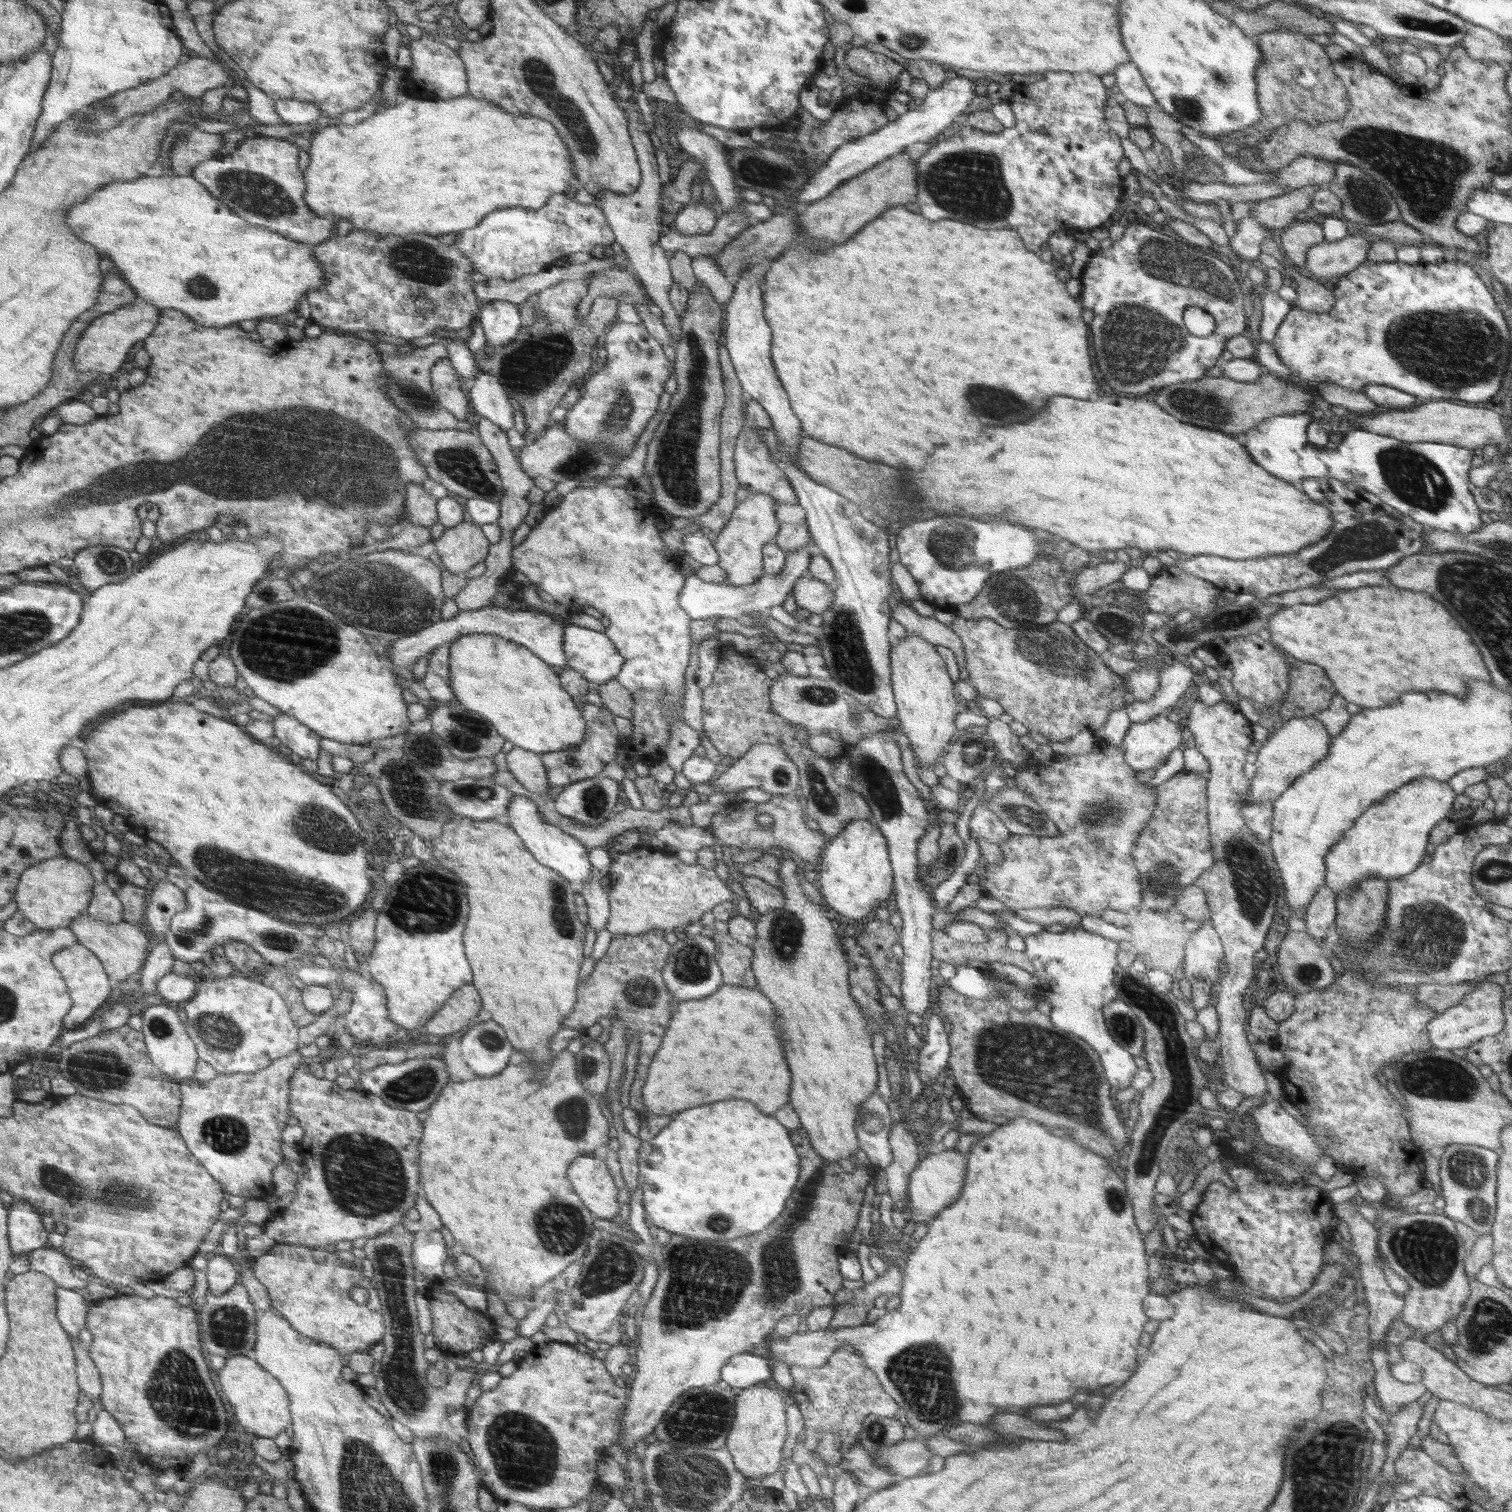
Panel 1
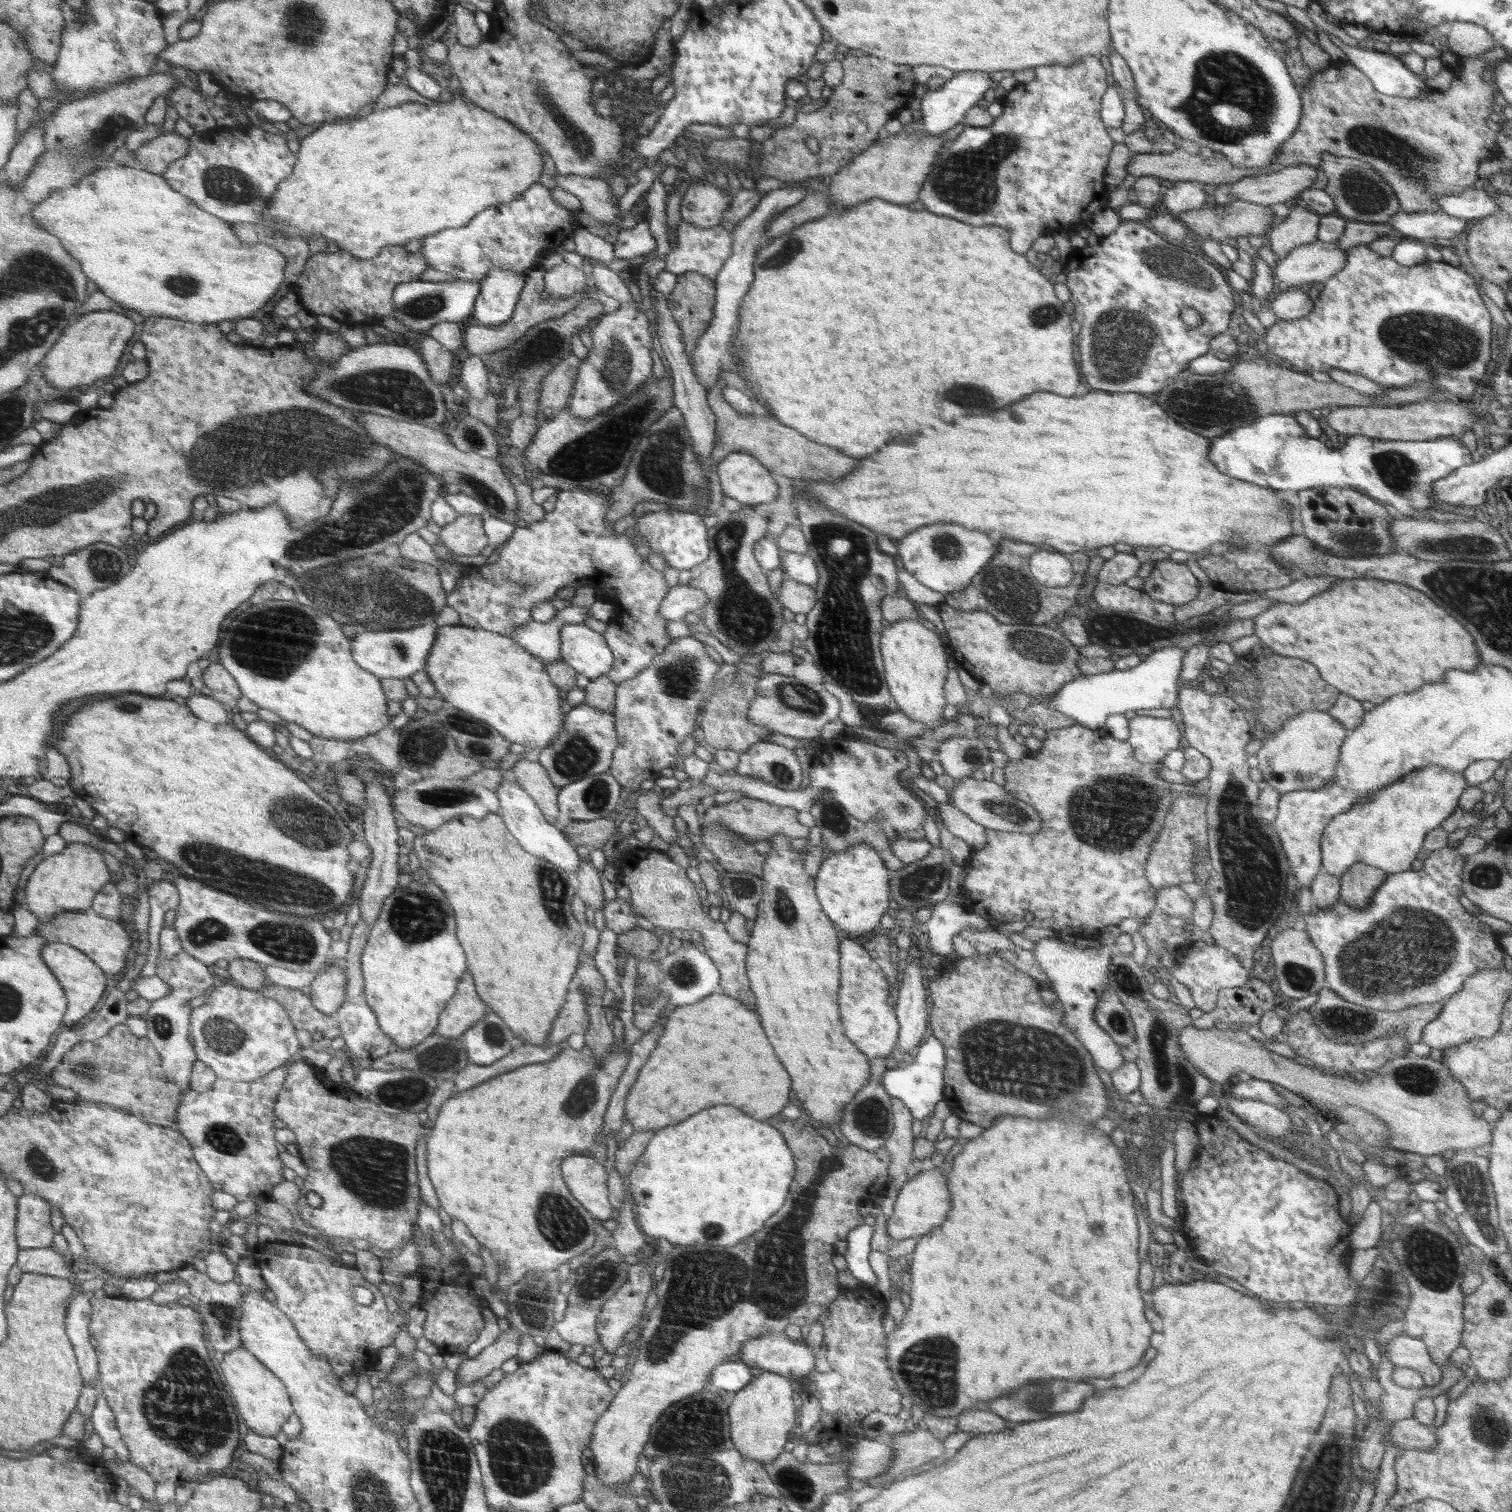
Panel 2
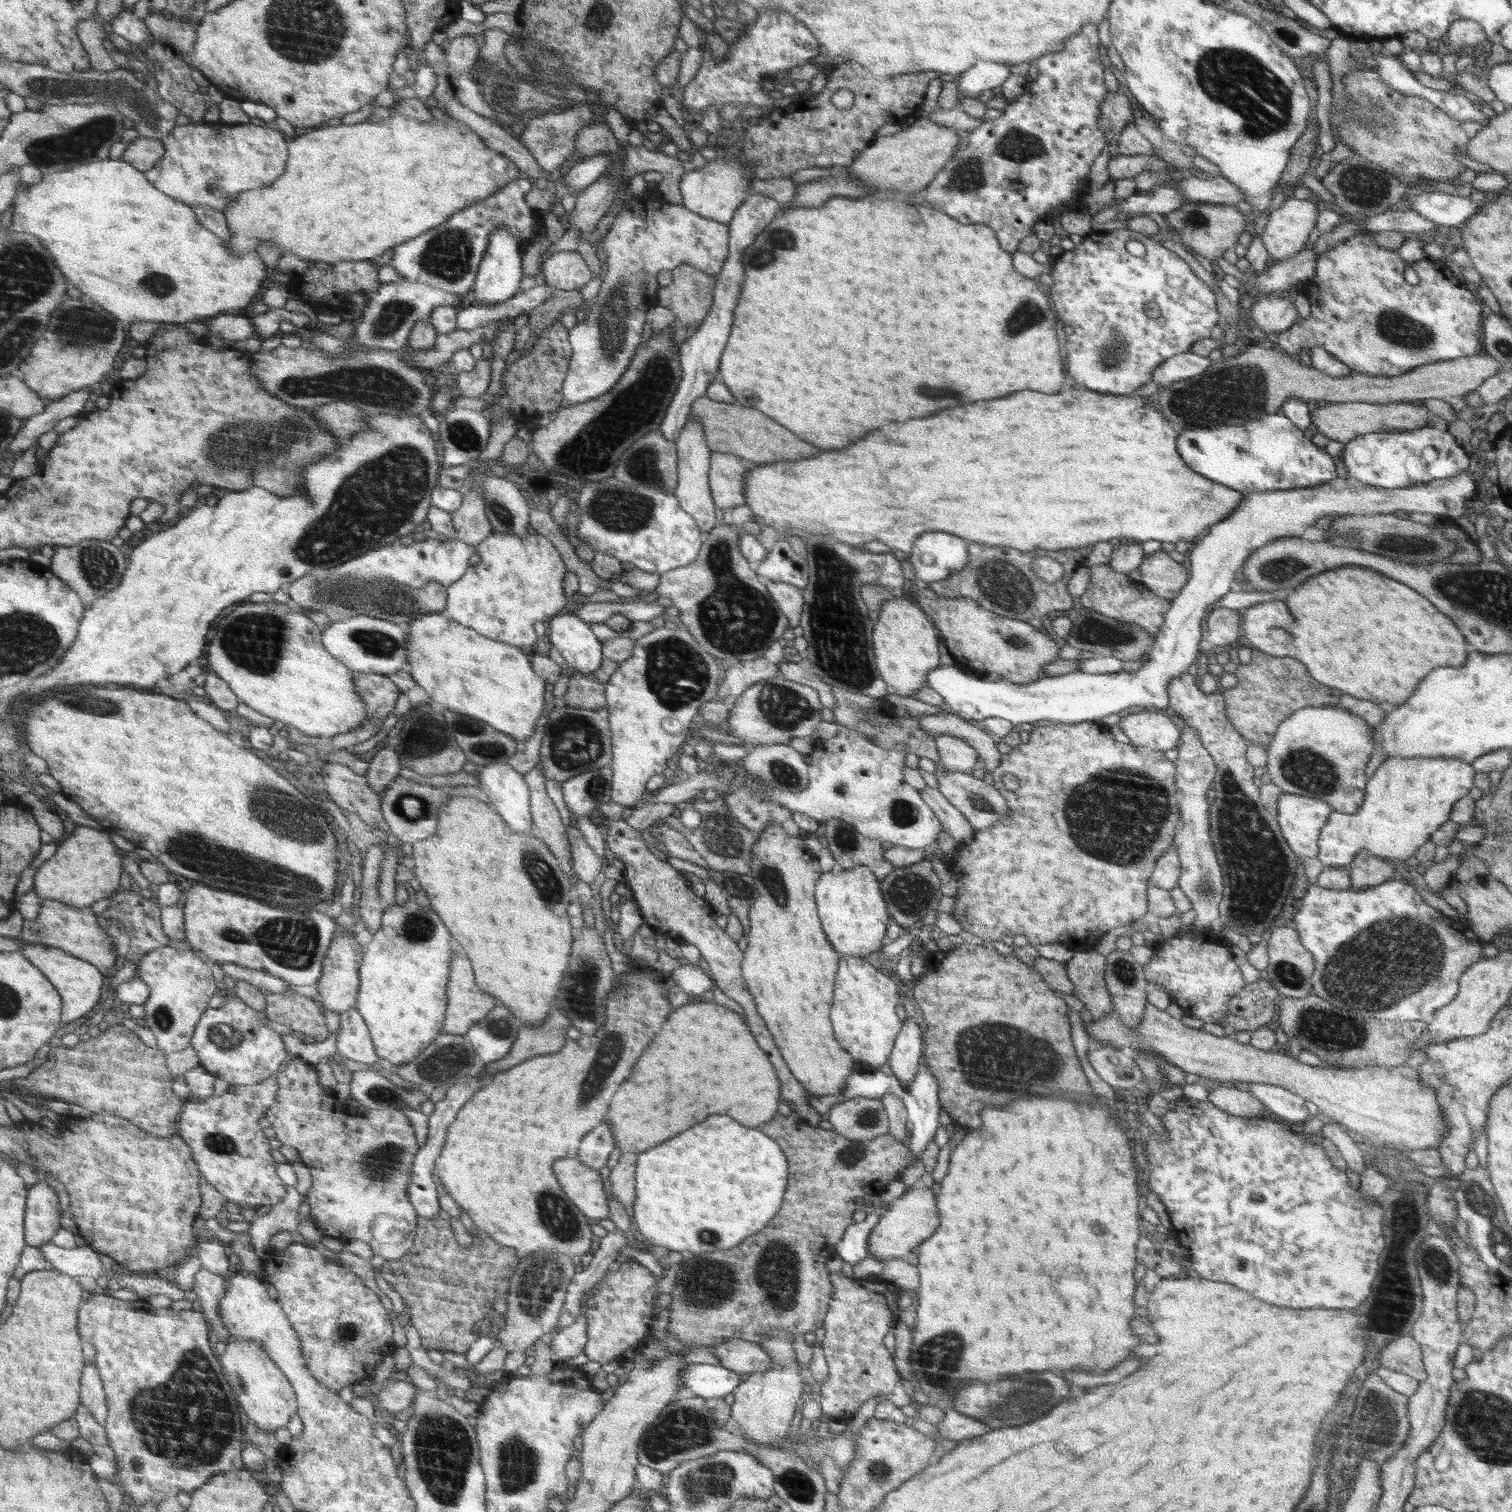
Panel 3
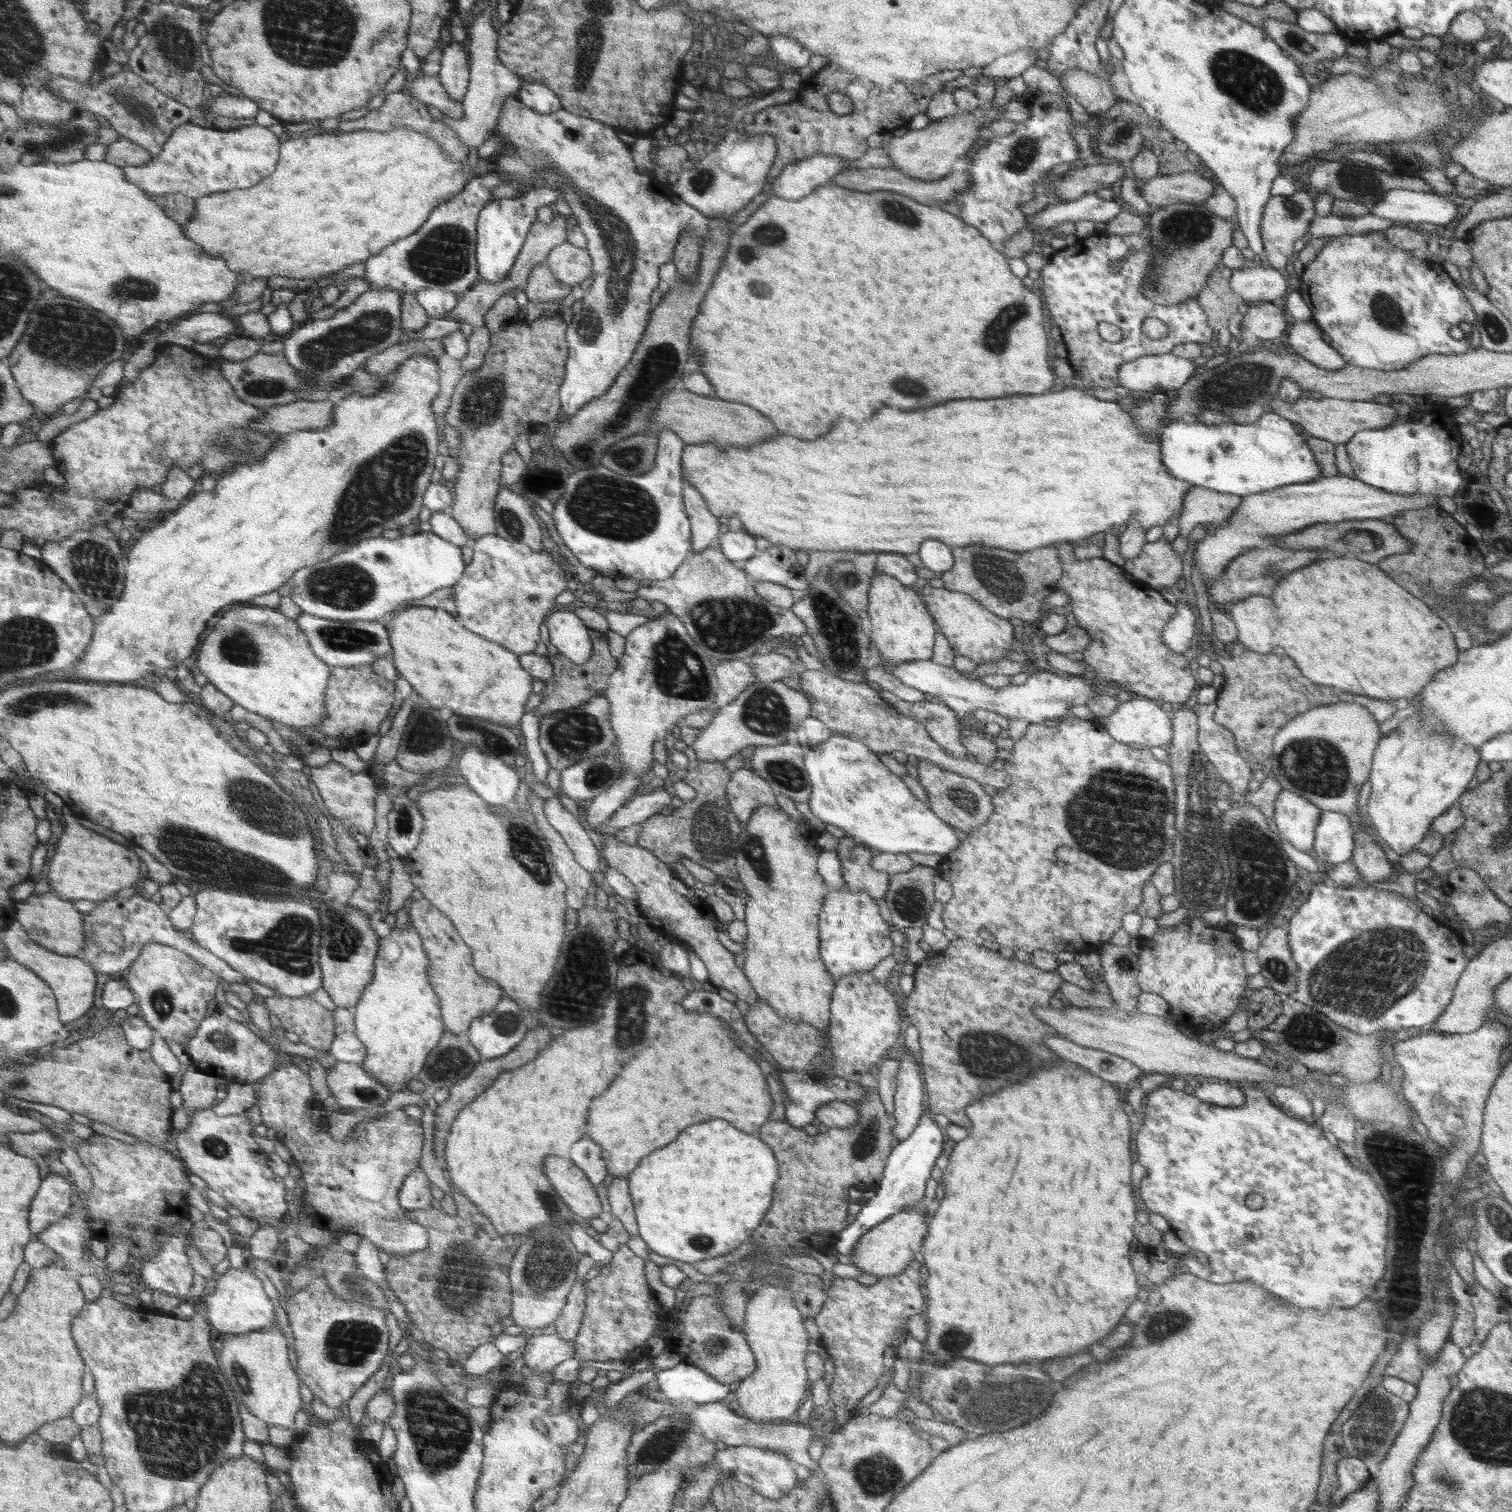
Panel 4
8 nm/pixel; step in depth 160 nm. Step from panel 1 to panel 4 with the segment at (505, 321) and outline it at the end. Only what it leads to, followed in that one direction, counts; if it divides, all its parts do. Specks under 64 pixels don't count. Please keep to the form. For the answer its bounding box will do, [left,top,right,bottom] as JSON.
[475,186,559,282]

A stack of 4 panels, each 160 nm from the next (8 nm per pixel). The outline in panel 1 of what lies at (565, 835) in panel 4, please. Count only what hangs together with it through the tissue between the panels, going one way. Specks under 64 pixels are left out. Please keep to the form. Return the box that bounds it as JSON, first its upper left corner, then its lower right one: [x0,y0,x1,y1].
[578,876,609,933]

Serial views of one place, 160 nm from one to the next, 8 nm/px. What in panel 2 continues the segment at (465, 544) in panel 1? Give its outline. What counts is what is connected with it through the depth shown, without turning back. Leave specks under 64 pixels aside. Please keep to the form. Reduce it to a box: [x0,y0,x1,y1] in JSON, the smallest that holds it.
[438,516,488,561]

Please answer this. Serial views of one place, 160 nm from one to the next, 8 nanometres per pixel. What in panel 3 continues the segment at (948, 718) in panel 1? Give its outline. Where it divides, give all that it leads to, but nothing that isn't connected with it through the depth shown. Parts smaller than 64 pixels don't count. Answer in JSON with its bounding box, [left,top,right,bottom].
[874,598,940,697]

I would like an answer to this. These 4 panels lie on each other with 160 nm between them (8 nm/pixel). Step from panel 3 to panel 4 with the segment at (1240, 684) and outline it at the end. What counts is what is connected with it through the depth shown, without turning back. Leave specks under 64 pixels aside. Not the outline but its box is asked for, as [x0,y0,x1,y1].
[1213,642,1338,764]

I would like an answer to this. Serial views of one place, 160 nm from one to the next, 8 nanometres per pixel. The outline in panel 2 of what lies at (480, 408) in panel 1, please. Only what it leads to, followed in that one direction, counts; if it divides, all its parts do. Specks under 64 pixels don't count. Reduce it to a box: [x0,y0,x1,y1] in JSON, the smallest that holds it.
[457,355,489,400]

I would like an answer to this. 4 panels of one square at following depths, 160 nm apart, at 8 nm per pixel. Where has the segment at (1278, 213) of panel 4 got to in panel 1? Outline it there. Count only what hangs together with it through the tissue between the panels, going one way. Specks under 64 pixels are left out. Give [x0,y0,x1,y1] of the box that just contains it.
[1279,217,1324,267]

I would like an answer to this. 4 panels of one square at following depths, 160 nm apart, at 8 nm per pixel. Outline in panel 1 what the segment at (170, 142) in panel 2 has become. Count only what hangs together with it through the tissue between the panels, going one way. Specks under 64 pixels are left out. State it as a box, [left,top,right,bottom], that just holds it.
[171,129,225,176]

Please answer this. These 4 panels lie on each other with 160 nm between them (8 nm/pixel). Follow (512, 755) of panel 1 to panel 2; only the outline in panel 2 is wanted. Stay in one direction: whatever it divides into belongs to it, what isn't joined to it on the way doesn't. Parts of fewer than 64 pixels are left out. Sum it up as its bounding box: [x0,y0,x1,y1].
[508,758,559,824]

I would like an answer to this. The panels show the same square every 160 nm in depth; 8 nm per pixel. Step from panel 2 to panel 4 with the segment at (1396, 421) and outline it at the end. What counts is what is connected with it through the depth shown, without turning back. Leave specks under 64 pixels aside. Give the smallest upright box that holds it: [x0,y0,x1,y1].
[1270,395,1397,444]

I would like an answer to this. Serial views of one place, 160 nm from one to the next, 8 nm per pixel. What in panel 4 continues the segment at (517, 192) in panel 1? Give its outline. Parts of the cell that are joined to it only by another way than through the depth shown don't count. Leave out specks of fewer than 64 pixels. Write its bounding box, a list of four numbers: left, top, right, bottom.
[183,126,481,280]

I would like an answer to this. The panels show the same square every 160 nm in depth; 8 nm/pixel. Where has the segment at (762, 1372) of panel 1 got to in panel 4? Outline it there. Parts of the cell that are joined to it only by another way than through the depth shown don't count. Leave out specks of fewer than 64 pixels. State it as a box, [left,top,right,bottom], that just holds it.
[656,1362,734,1405]

